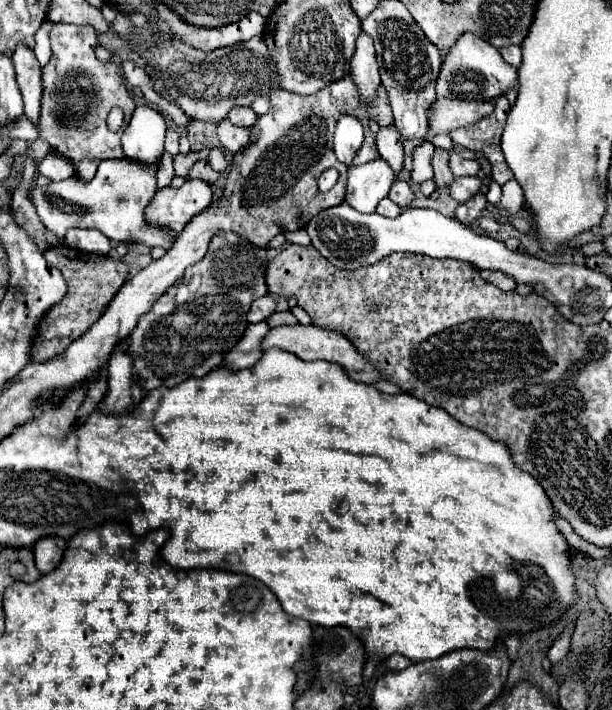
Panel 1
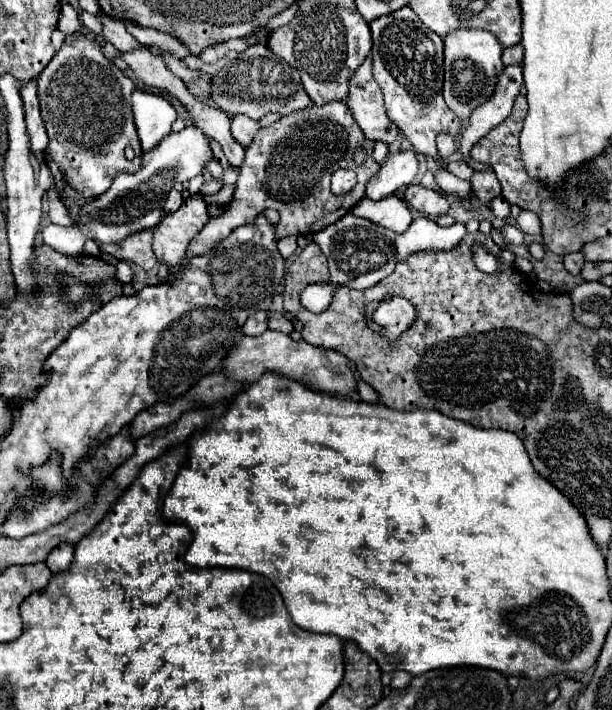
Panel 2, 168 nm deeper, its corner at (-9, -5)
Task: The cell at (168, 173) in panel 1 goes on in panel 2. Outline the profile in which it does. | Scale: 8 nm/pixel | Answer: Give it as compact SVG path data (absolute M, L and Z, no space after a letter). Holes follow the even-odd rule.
M175 183L171 187L171 191L169 191L169 195L167 195L167 201L165 201L163 209L165 209L165 213L171 213L171 211L179 209L181 203L183 203L183 185L181 183Z

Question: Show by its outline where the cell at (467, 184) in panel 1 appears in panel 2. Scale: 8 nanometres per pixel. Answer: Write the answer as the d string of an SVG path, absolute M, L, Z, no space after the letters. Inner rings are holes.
M439 169L439 173L435 175L435 181L443 193L457 195L457 197L469 197L471 195L471 181L463 181L445 169Z

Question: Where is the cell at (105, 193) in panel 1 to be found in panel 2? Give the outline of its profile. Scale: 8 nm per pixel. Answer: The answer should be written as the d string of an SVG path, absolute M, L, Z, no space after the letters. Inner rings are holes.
M191 125L181 133L171 133L163 139L163 143L159 143L159 147L143 155L139 171L119 171L109 191L83 203L83 209L79 209L79 219L69 227L47 225L43 229L43 243L63 255L79 255L87 239L95 239L99 243L121 243L121 239L127 239L133 233L153 229L157 225L159 193L167 193L175 181L185 183L199 175L209 159L213 159L209 137L205 137L197 127Z

